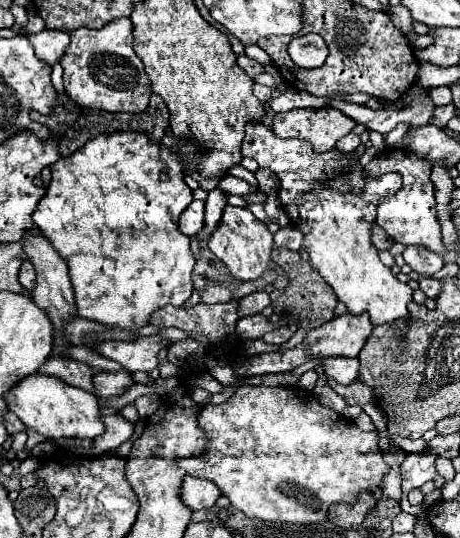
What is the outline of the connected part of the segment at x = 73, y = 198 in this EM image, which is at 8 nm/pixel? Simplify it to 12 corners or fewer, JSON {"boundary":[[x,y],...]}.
{"boundary":[[98,135],[32,213],[84,345],[192,295],[178,157]]}

